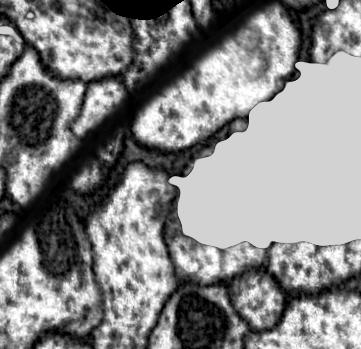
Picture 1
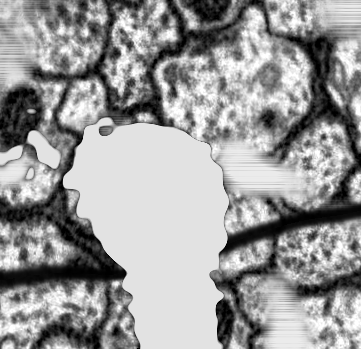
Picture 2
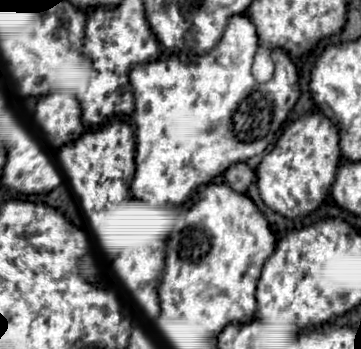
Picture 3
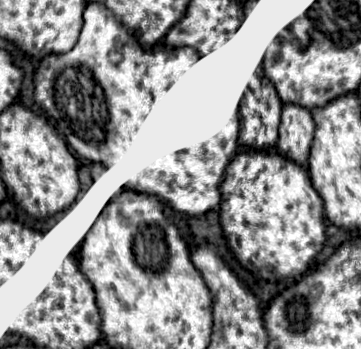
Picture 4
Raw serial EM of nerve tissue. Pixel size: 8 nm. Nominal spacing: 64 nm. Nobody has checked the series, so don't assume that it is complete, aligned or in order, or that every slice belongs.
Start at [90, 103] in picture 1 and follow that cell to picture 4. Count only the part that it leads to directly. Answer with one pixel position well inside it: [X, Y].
[294, 134]

